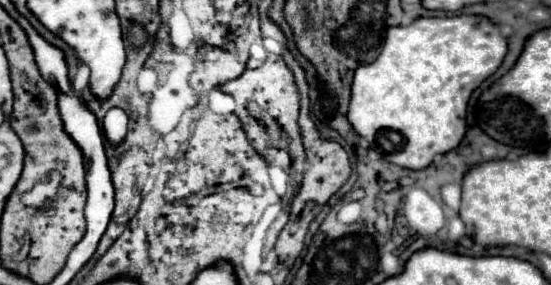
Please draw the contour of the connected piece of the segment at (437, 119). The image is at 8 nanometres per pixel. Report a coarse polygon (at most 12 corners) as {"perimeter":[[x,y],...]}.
{"perimeter":[[485,16],[387,28],[347,120],[391,164],[459,146],[507,54]]}

